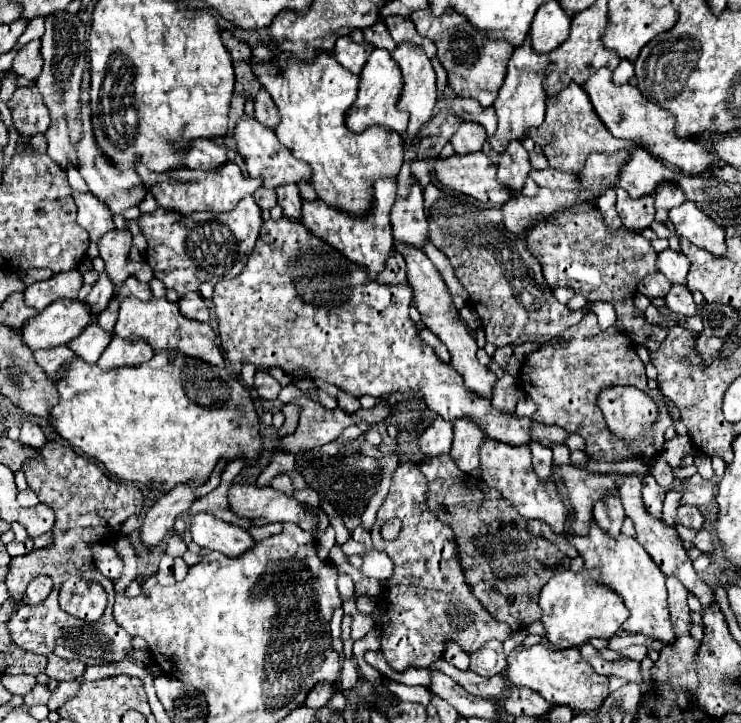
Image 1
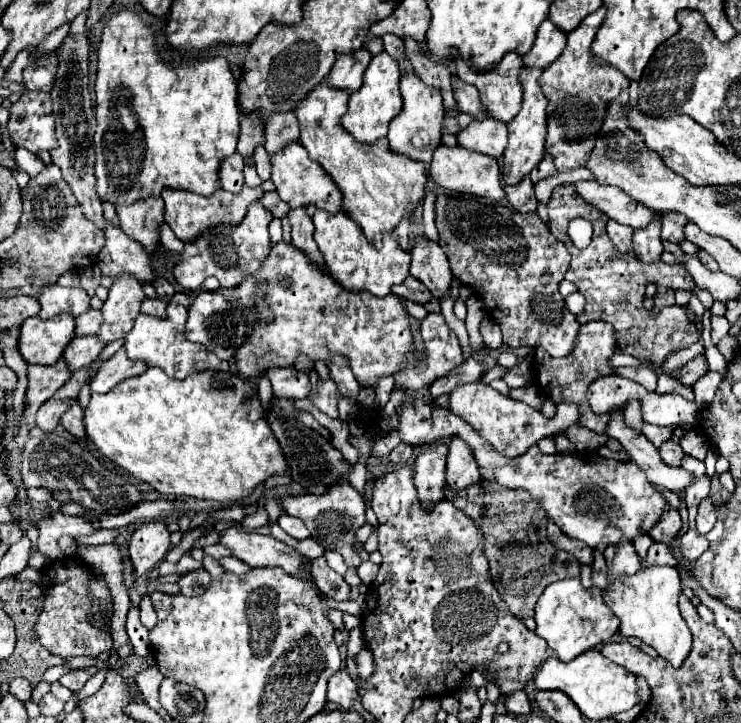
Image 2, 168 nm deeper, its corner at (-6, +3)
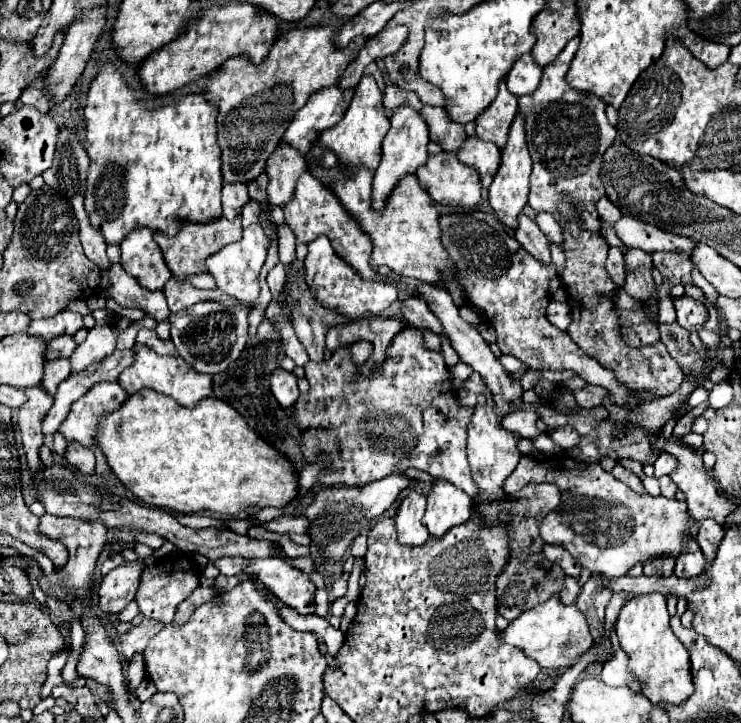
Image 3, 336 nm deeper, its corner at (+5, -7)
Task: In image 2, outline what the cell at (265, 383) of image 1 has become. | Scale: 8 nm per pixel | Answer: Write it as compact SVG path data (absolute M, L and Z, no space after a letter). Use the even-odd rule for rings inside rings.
M271 368L269 380L273 384L273 394L283 398L307 398L311 392L311 382L307 372L299 372L291 368Z

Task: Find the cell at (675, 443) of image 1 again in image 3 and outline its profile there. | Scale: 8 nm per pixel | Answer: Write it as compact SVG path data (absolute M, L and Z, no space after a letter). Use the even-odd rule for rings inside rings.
M690 538L684 542L683 552L676 559L674 574L678 578L686 578L686 576L698 576L700 572L704 572L706 568L706 558L702 556L700 548L696 546L696 542L692 542Z

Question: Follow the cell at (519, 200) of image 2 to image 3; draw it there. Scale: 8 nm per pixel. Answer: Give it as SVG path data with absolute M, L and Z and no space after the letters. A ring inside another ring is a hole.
M526 214L518 216L518 228L514 232L514 238L524 244L526 250L532 250L534 256L540 256L542 260L550 260L550 250L548 250L548 238L540 232L534 220L530 220Z

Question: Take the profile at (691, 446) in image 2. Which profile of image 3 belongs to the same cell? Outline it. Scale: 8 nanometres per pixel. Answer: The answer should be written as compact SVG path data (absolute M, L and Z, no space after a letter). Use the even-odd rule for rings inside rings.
M662 452L662 454L660 454L658 458L656 458L656 462L654 462L656 478L658 478L658 476L662 476L662 474L668 474L668 472L672 472L672 468L676 470L676 464L678 464L676 456L672 456L672 454L666 454L666 452Z

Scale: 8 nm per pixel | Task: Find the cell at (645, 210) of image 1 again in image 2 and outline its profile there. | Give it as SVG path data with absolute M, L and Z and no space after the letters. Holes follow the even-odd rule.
M655 218L647 228L633 232L635 256L637 256L641 262L659 262L659 260L661 260L663 242L661 242L659 226L661 226L661 220Z

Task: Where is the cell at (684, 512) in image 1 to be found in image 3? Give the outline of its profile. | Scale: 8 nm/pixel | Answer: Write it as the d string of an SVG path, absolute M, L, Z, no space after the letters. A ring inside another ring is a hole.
M700 520L696 542L698 542L706 560L716 556L716 548L722 538L724 538L724 528L720 524L716 524L714 520Z

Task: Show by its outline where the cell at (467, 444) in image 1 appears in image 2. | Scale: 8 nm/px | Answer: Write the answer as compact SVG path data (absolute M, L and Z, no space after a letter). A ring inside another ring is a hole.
M453 438L449 442L449 452L447 452L445 484L451 490L463 490L467 486L473 486L475 482L479 482L479 468L475 458L467 448L467 444L459 442L459 438Z

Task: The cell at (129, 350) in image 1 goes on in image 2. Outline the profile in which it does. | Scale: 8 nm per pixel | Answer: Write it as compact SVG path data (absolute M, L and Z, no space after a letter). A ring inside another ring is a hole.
M121 348L115 356L111 356L109 360L105 360L101 364L101 368L97 370L93 382L91 382L91 392L97 392L97 394L107 394L111 392L111 388L115 388L119 382L127 380L127 378L133 378L133 376L139 376L147 370L145 362L133 362L127 358L125 350Z

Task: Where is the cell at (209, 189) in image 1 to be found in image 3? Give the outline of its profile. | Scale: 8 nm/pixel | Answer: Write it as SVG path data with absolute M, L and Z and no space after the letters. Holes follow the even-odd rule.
M236 216L232 222L228 222L226 218L216 218L216 220L212 220L212 222L182 222L182 224L178 226L176 236L168 236L168 234L164 234L164 232L154 230L154 240L156 240L158 246L160 246L168 268L170 268L172 274L174 274L176 278L180 278L180 280L184 280L188 274L206 272L206 268L204 268L206 256L210 256L210 254L218 252L220 248L224 248L224 244L230 244L230 242L240 240L240 236L242 236L240 216ZM178 262L188 264L188 266L184 266L184 270L182 270L182 266L176 266ZM182 272L186 272L186 274L182 274Z

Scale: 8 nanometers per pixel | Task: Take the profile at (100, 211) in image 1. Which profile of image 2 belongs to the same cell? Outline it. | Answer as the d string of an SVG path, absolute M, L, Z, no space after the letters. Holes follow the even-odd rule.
M107 224L105 230L105 248L97 256L97 266L101 268L103 276L119 278L119 274L131 274L141 284L151 284L155 280L151 256L133 242L121 228Z

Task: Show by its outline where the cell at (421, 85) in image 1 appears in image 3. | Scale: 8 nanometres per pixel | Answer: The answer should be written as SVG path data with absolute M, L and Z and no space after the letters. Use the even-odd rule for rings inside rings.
M402 104L400 108L394 110L390 120L392 120L392 128L384 136L382 160L380 160L380 166L376 168L376 174L374 174L374 204L376 204L376 208L384 206L384 200L388 198L392 184L396 184L396 180L400 180L400 176L414 174L420 166L426 164L426 158L428 158L426 146L428 146L430 138L428 138L428 126L426 126L424 118L408 104Z

